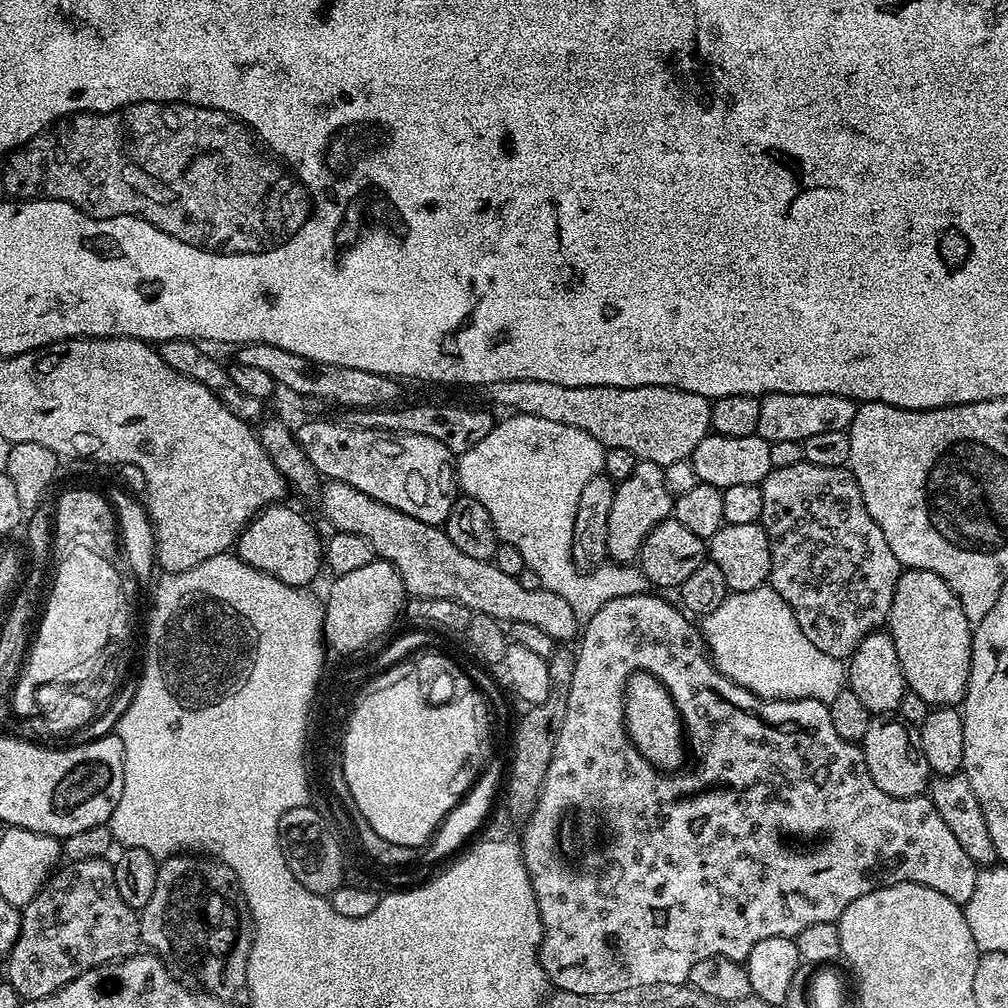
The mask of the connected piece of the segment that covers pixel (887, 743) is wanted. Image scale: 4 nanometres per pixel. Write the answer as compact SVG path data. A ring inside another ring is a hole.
M896 714L873 715L870 726L862 741L866 770L874 778L878 790L894 798L914 798L925 795L930 788L930 769L926 754L922 754L920 734L912 725L901 720Z

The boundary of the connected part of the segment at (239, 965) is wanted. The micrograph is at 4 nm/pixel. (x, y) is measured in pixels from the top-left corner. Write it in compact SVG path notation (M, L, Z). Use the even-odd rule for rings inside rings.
M177 854L161 859L154 895L144 908L139 909L138 915L141 945L155 954L169 970L188 972L187 979L197 989L219 1000L229 1000L233 1006L240 1006L243 1000L245 1003L249 999L248 959L254 929L248 903L244 901L244 890L230 866L203 854Z

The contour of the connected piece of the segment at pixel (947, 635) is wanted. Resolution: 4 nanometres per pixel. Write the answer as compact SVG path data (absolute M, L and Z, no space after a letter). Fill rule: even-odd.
M917 568L901 571L886 628L894 642L894 650L898 650L898 662L902 666L907 691L918 694L918 698L922 698L922 702L932 708L963 705L972 665L974 628L969 624L966 614L962 614L962 602L958 602L954 590L950 590L950 586L946 586L946 582L938 578L938 574L930 574L930 570Z

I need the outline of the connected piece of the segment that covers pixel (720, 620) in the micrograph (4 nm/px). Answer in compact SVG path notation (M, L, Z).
M771 586L729 594L714 614L703 617L702 635L716 669L764 700L827 702L846 686L845 661L822 654L802 634L792 608Z

